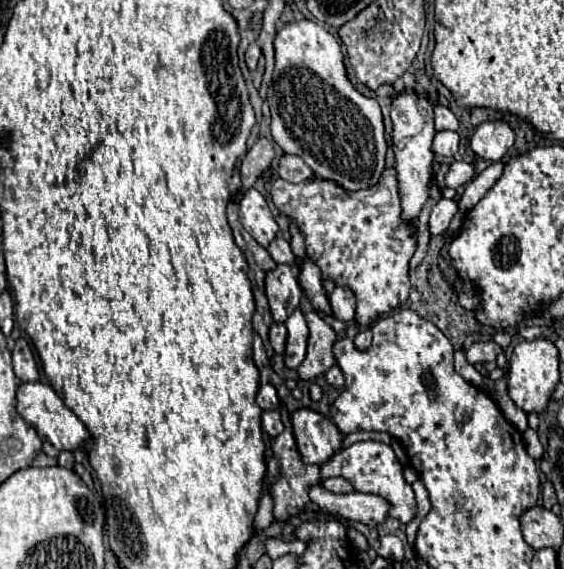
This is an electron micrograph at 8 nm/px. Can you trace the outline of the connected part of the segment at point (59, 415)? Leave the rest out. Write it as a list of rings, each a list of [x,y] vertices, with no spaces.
[[[41,382],[21,384],[17,388],[17,412],[25,418],[25,422],[29,426],[33,426],[37,430],[37,434],[41,436],[41,440],[51,442],[57,450],[69,450],[69,452],[81,450],[83,444],[91,438],[91,434],[83,426],[83,422],[71,410],[67,410],[67,406],[63,404],[63,400],[47,384],[41,384]]]

